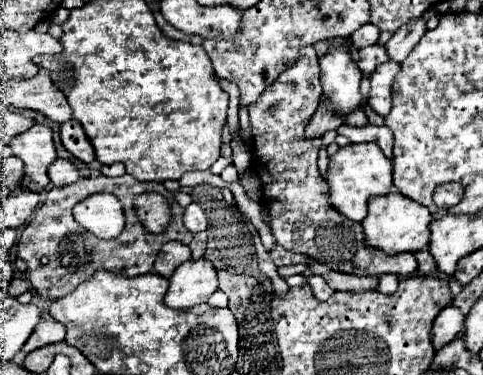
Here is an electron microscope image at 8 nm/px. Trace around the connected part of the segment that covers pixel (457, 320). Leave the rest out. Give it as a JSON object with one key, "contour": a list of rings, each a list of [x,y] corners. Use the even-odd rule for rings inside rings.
{"contour":[[[447,304],[433,322],[433,328],[431,328],[433,346],[441,348],[447,342],[451,342],[463,330],[463,324],[465,324],[465,316],[461,308],[457,308],[455,304]]]}

